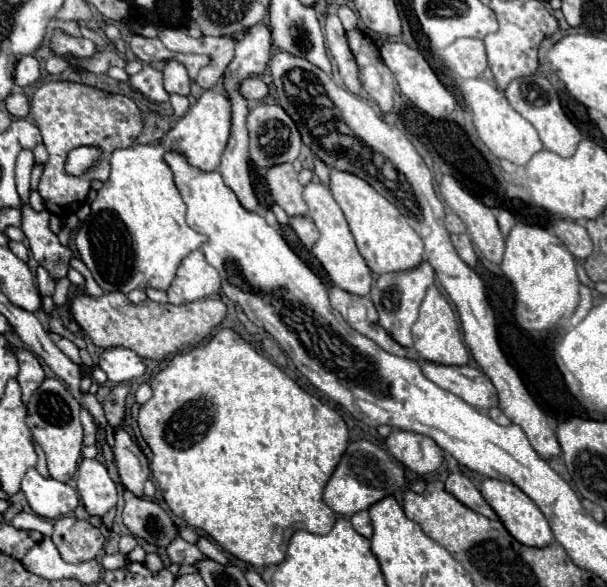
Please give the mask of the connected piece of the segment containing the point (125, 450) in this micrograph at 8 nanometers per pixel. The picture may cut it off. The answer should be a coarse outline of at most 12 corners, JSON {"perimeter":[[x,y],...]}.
{"perimeter":[[125,430],[113,454],[125,488],[143,496],[149,462]]}

